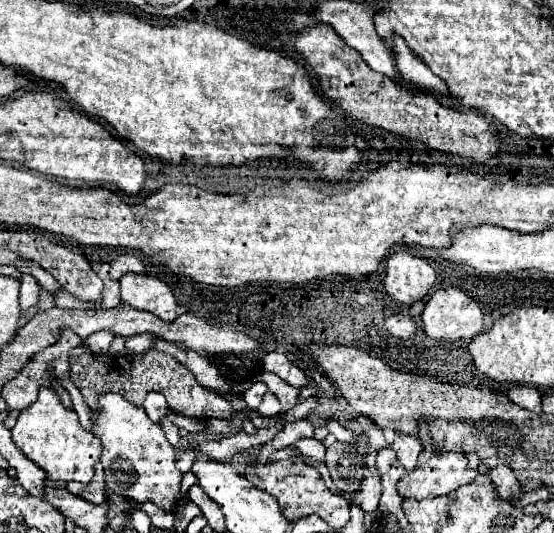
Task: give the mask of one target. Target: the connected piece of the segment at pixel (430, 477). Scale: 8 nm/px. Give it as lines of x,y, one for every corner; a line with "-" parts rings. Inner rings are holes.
420,422
418,426
418,438
422,442
422,454
418,456
418,464
412,472
406,472
400,480
398,480
398,494
402,498
434,498
434,496
444,496
456,488
470,484
478,476
476,468
468,466
466,454
458,454
458,452
436,452
434,442
432,442
432,434
428,430
426,422

